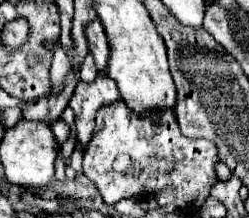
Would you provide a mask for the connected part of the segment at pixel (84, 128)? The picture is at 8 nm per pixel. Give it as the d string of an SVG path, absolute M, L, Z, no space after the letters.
M98 71L96 79L92 83L78 81L78 85L72 93L72 99L70 99L70 107L76 115L74 125L76 125L76 131L78 131L78 141L82 145L86 145L92 137L96 111L102 105L108 105L116 99L120 99L118 87L114 85L114 79L110 79L104 71Z

